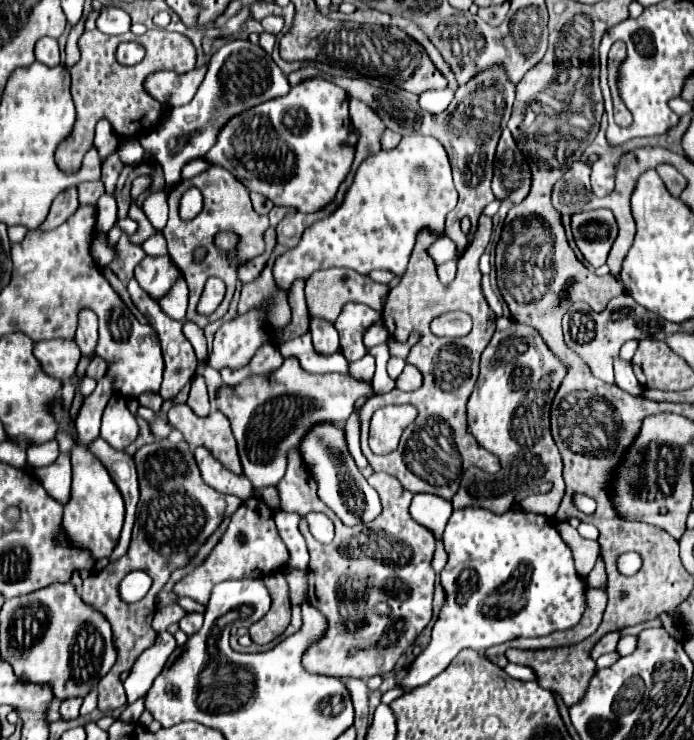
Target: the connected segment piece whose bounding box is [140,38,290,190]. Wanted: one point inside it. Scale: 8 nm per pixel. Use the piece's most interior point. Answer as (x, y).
(240, 75)

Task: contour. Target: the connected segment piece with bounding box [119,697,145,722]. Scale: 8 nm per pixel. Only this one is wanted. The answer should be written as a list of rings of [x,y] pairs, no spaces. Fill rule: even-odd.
[[[145,697],[138,699],[133,704],[128,704],[125,707],[124,711],[122,712],[122,714],[120,715],[119,720],[124,722],[138,721],[139,717],[145,710],[144,701],[145,701]],[[126,718],[131,718],[131,719],[126,719]]]

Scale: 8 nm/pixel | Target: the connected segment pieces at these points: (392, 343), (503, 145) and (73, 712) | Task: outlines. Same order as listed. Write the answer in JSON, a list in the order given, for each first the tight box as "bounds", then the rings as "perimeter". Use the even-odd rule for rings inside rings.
[{"bounds":[387,336,411,359],"perimeter":[[[392,336],[389,337],[387,342],[389,345],[389,352],[391,356],[397,356],[406,359],[411,348],[408,342],[399,343]]]},{"bounds":[492,128,530,204],"perimeter":[[[504,128],[496,158],[494,158],[494,178],[492,178],[492,192],[496,200],[508,200],[518,204],[526,198],[530,190],[530,168],[516,148],[516,142],[508,128]]]},{"bounds":[60,698,82,720],"perimeter":[[[80,698],[64,700],[64,702],[60,704],[60,716],[62,716],[62,720],[74,720],[74,718],[78,718],[80,704],[82,704],[82,700],[80,700]]]}]

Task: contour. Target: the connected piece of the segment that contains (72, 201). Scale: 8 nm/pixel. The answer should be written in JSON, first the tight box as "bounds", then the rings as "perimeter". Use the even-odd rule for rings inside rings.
{"bounds":[38,188,78,230],"perimeter":[[[76,188],[70,190],[70,194],[58,194],[56,200],[50,206],[50,212],[46,216],[46,220],[42,222],[42,226],[38,230],[52,230],[58,228],[74,210],[78,208],[78,194]]]}

